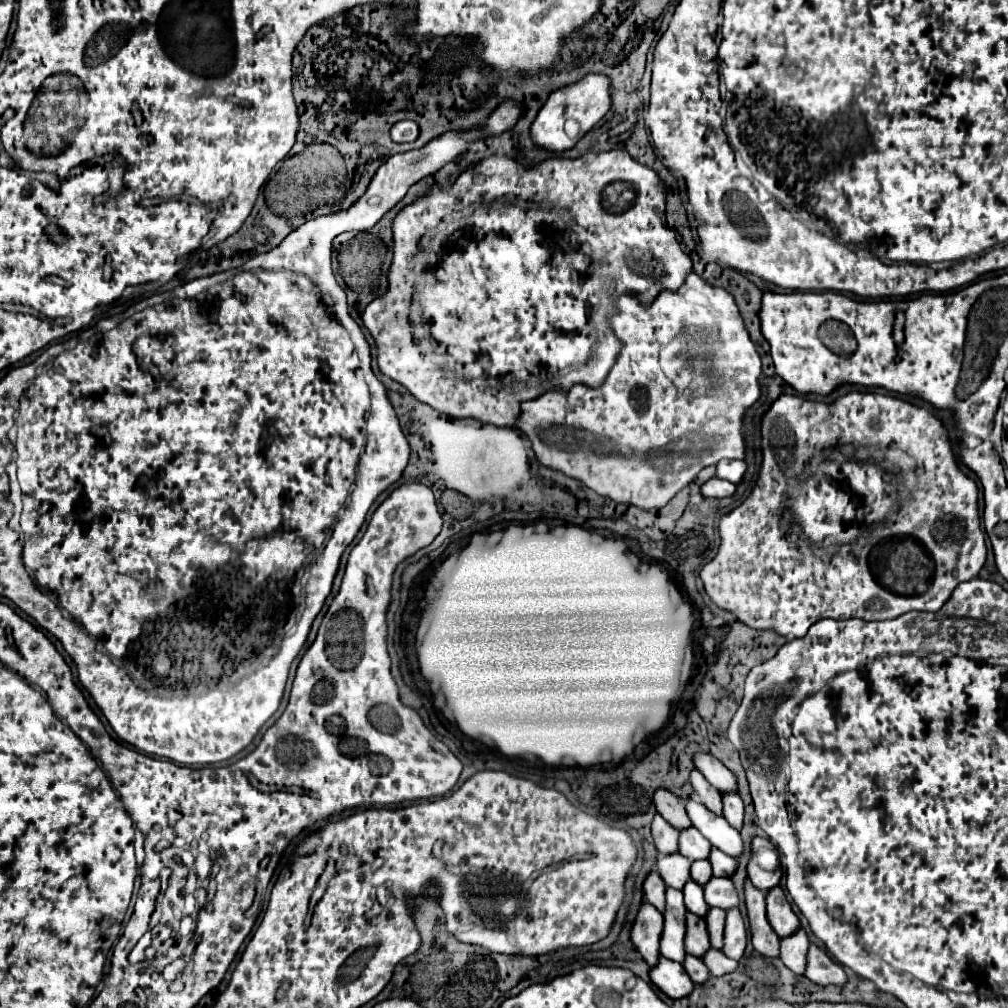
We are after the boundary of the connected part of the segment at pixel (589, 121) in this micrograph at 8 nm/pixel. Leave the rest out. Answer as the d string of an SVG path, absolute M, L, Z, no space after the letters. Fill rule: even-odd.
M587 74L583 80L579 80L577 84L571 84L567 88L561 88L561 90L555 90L547 102L543 104L543 108L539 110L535 122L531 124L531 138L533 138L533 144L537 148L543 148L543 150L549 150L549 152L565 152L565 150L571 150L579 138L583 138L611 108L611 82L607 76L601 76L601 74ZM569 118L575 118L581 126L581 132L577 136L577 140L571 140L563 126Z

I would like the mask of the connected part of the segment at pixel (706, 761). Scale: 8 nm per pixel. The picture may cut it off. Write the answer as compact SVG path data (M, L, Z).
M697 754L695 756L695 766L721 794L737 792L735 774L731 774L731 770L727 766L723 766L713 754Z

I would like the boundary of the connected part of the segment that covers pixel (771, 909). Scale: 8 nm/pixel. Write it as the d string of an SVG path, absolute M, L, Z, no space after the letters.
M779 886L767 892L767 918L779 938L785 938L787 934L795 934L795 930L801 928L799 918L791 910L791 904L787 902Z

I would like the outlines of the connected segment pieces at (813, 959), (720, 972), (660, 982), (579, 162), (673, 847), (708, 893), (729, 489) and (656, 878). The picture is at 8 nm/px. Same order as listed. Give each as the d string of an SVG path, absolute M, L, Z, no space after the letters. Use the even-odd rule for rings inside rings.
M815 944L809 946L805 976L819 986L827 986L827 984L845 986L847 984L847 974L843 966L837 964L825 950L817 948Z
M711 948L705 956L703 956L703 962L707 964L707 968L711 970L713 976L725 976L725 974L731 974L739 968L739 962L737 960L731 960L727 958L723 952Z
M663 956L659 958L659 964L655 968L651 968L649 976L651 976L653 984L659 986L659 990L665 992L673 1000L685 998L687 994L691 994L691 990L695 986L679 962L667 960Z
M609 150L609 152L601 152L601 154L583 154L581 158L575 158L575 160L565 160L565 158L553 158L553 160L545 160L541 162L539 166L535 168L525 168L521 164L517 164L513 158L505 158L505 156L489 156L485 158L483 162L479 162L475 168L469 168L465 170L457 182L451 186L451 188L439 188L439 186L433 186L431 192L423 198L419 198L417 202L413 202L409 208L401 210L393 222L393 238L395 238L395 256L393 256L393 266L391 266L391 272L389 272L389 290L387 294L375 298L367 308L365 308L365 314L363 314L363 322L365 322L365 328L373 334L375 342L377 342L377 362L379 362L379 368L385 376L393 378L395 382L403 384L417 400L429 404L431 408L447 414L447 416L453 416L453 418L475 418L475 420L481 420L485 424L495 424L495 426L515 426L517 418L519 418L519 406L523 400L531 400L531 398L537 398L541 396L543 392L549 392L553 390L555 386L561 386L563 390L565 388L571 388L573 384L589 384L589 386L597 386L603 382L603 378L609 374L609 370L613 368L615 364L615 358L621 350L621 342L615 338L615 334L609 330L609 314L613 310L613 302L619 294L635 294L641 302L651 302L655 298L655 294L659 294L661 290L677 290L683 282L685 282L685 276L687 272L691 270L691 258L679 248L679 242L675 240L675 234L673 230L667 226L667 222L663 220L665 216L665 198L667 198L667 188L665 184L661 182L661 178L657 176L657 172L653 172L651 168L635 162L625 150ZM615 182L625 182L625 188L627 188L627 196L625 198L619 198L615 202L611 200L605 200L605 188L609 184L615 184ZM497 198L506 198L508 206L499 206L503 200L497 200ZM487 200L495 200L493 204L485 206L485 210L479 210L477 214L473 214L473 222L483 222L483 230L475 232L475 238L473 240L467 240L467 244L463 246L463 250L459 252L459 248L455 250L445 250L447 252L447 258L449 258L449 272L445 270L435 270L435 272L425 272L425 266L421 266L423 262L427 262L429 256L435 256L435 250L439 246L443 246L443 238L445 238L445 232L441 234L441 238L433 238L433 240L423 240L423 236L429 236L431 230L435 230L439 226L439 222L451 212L463 211L465 208L470 207L474 203L481 203ZM409 302L421 302L423 306L423 320L429 322L431 326L431 338L433 338L433 344L427 344L425 350L421 348L415 332L413 332L413 322L411 322L411 308L407 308Z
M659 814L653 820L651 832L653 832L653 840L655 840L659 854L675 854L679 850L679 830L673 828Z
M713 876L703 886L703 890L705 890L705 900L707 900L709 906L723 908L723 910L739 908L739 898L737 898L737 892L735 892L735 886L733 886L731 878Z
M711 478L707 484L703 484L701 488L701 494L705 498L727 498L727 496L733 496L737 490L735 484L731 482L725 482L721 478Z
M657 872L649 874L645 884L643 884L643 890L645 890L645 902L653 904L659 912L663 912L663 906L665 906L665 898L663 898L665 882L663 882L663 878Z

